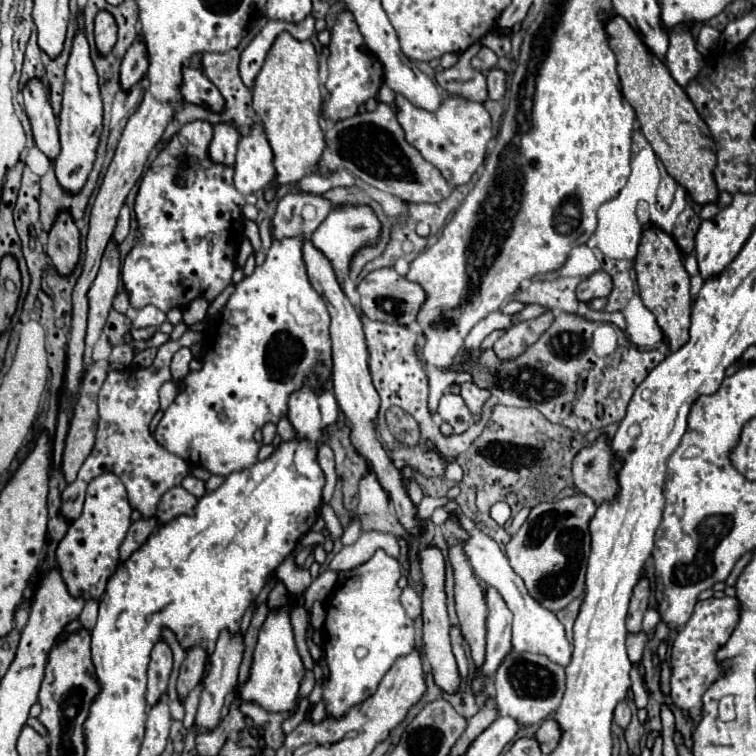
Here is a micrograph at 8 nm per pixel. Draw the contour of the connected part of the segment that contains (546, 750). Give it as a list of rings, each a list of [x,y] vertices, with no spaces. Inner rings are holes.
[[[552,719],[544,721],[544,725],[540,725],[540,729],[536,731],[534,739],[540,743],[542,755],[550,755],[556,749],[558,741],[560,741],[560,727],[558,727],[558,723],[552,721]]]

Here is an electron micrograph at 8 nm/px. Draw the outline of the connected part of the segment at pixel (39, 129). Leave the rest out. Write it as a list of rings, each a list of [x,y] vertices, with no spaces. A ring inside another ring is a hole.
[[[30,79],[24,87],[24,111],[32,123],[32,133],[36,147],[46,153],[46,157],[56,159],[60,153],[58,141],[58,121],[50,105],[50,89],[40,79]]]

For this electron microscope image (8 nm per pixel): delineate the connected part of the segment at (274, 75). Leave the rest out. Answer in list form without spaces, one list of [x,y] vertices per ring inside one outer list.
[[[282,31],[272,43],[268,57],[252,87],[252,105],[258,113],[268,143],[274,151],[276,181],[266,187],[266,201],[274,199],[274,185],[296,183],[304,175],[316,171],[316,163],[326,147],[324,133],[318,125],[322,91],[318,79],[318,53],[310,41],[298,41],[288,31]]]

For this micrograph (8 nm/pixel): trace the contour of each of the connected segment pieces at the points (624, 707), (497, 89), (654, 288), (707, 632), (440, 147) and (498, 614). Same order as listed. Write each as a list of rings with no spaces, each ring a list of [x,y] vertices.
[[[620,701],[620,703],[616,705],[614,721],[616,721],[622,729],[626,729],[626,727],[628,727],[628,723],[630,723],[630,707],[628,707],[628,703],[626,703],[626,701]]]
[[[494,67],[494,69],[488,71],[486,79],[488,79],[490,99],[500,99],[500,97],[504,97],[504,93],[506,93],[506,71]]]
[[[656,225],[644,229],[638,255],[634,259],[634,269],[636,269],[636,281],[642,303],[654,313],[660,329],[668,339],[670,351],[678,351],[688,341],[692,305],[690,305],[690,277],[684,269],[682,255],[678,251],[674,237],[664,233]]]
[[[734,597],[698,601],[690,621],[682,627],[672,645],[672,677],[670,697],[680,709],[696,709],[702,705],[704,691],[718,679],[720,665],[714,659],[718,647],[722,647],[738,623],[738,601]]]
[[[396,95],[394,105],[398,107],[396,117],[406,133],[408,143],[414,145],[422,153],[422,157],[444,175],[444,179],[452,187],[468,183],[476,169],[484,163],[486,147],[492,139],[492,119],[484,105],[458,95],[444,99],[440,109],[434,113],[408,103],[408,99],[404,99],[402,95]]]
[[[488,587],[486,605],[488,605],[486,659],[480,667],[480,673],[484,677],[492,675],[496,671],[496,667],[500,665],[500,661],[512,649],[512,613],[494,587]]]

